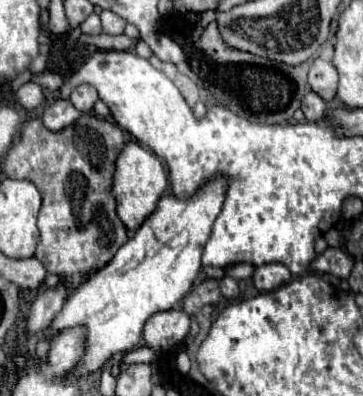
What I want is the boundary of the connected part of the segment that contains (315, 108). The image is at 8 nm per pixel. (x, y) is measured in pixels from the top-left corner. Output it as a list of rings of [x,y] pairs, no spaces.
[[[309,91],[303,99],[303,105],[301,105],[307,121],[321,121],[327,113],[327,103],[313,91]]]

